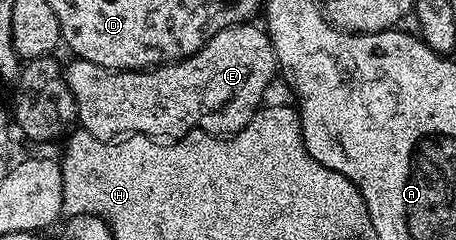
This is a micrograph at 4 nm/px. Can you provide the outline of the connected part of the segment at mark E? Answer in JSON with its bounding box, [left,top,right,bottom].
[64,22,277,142]

